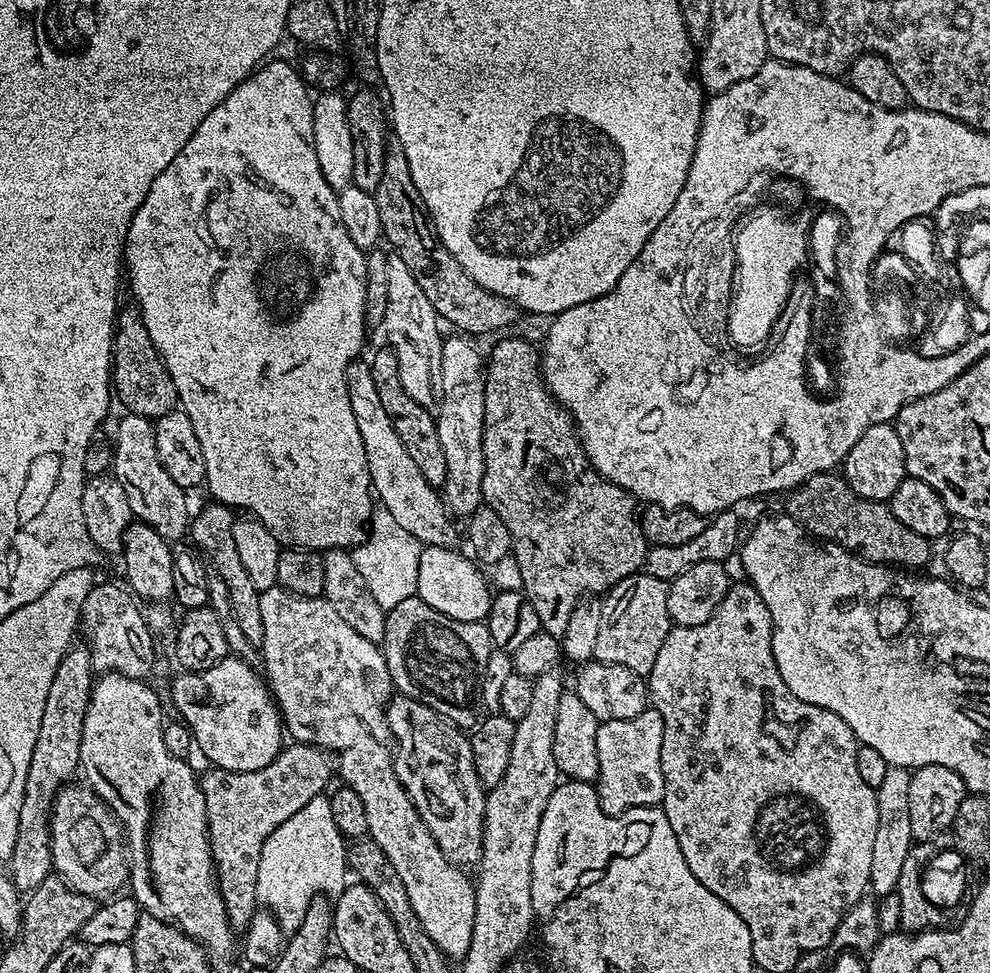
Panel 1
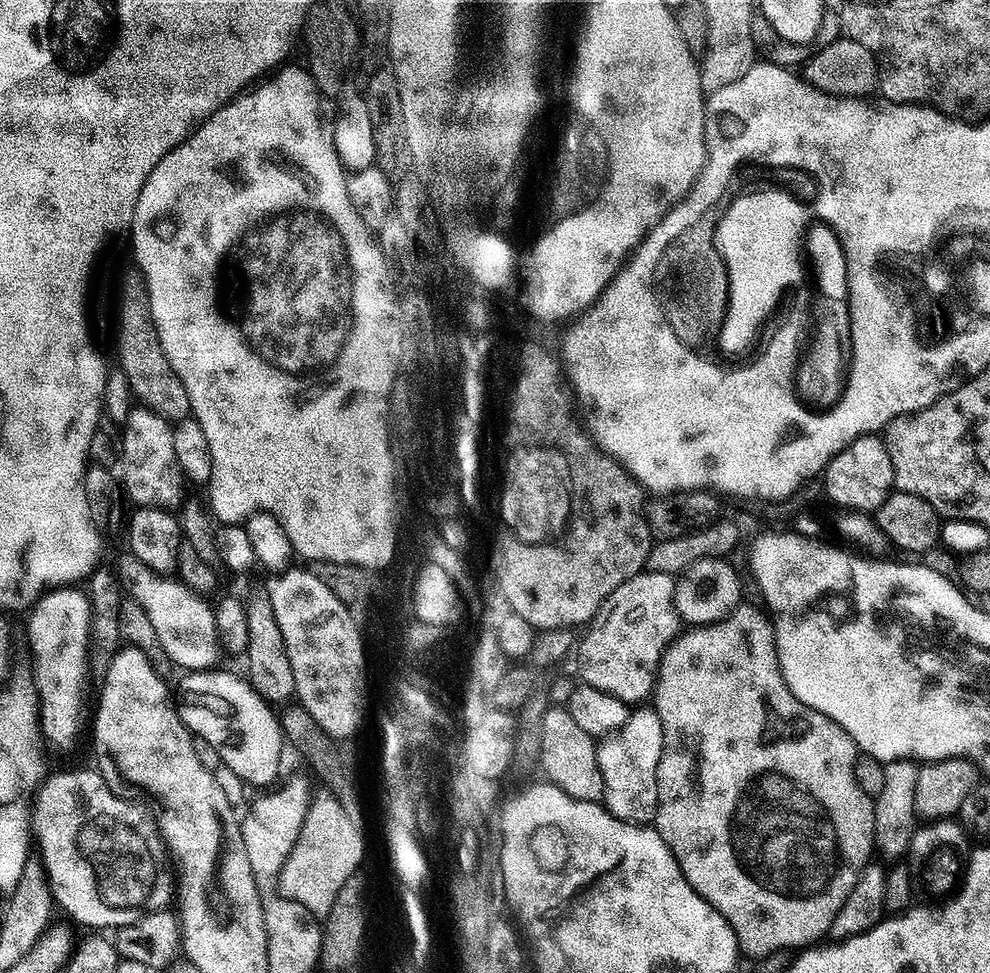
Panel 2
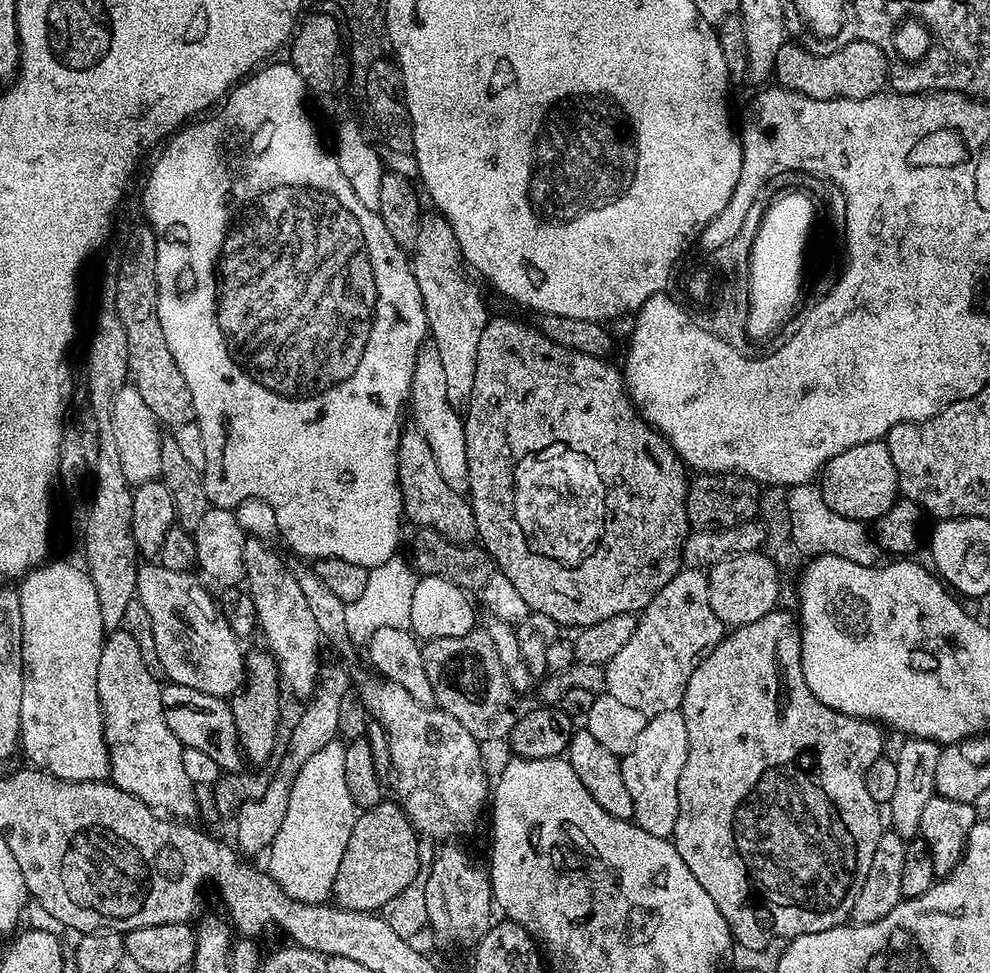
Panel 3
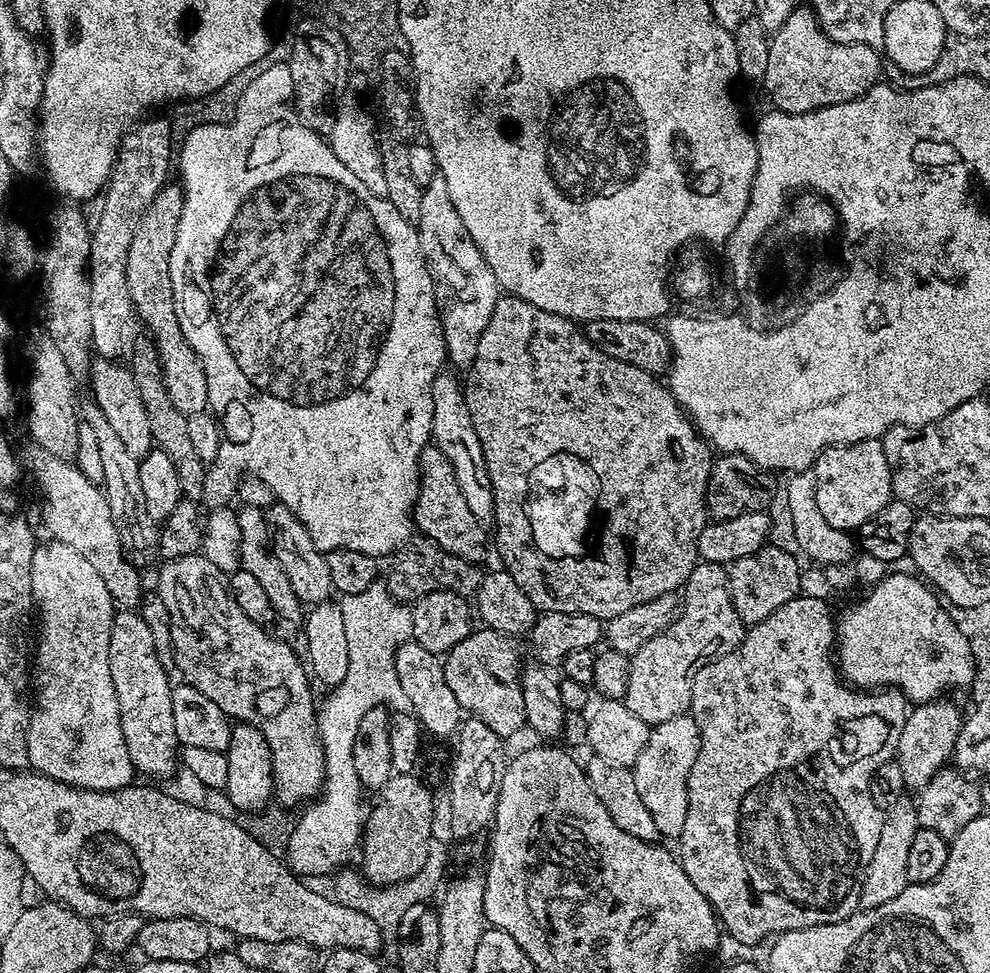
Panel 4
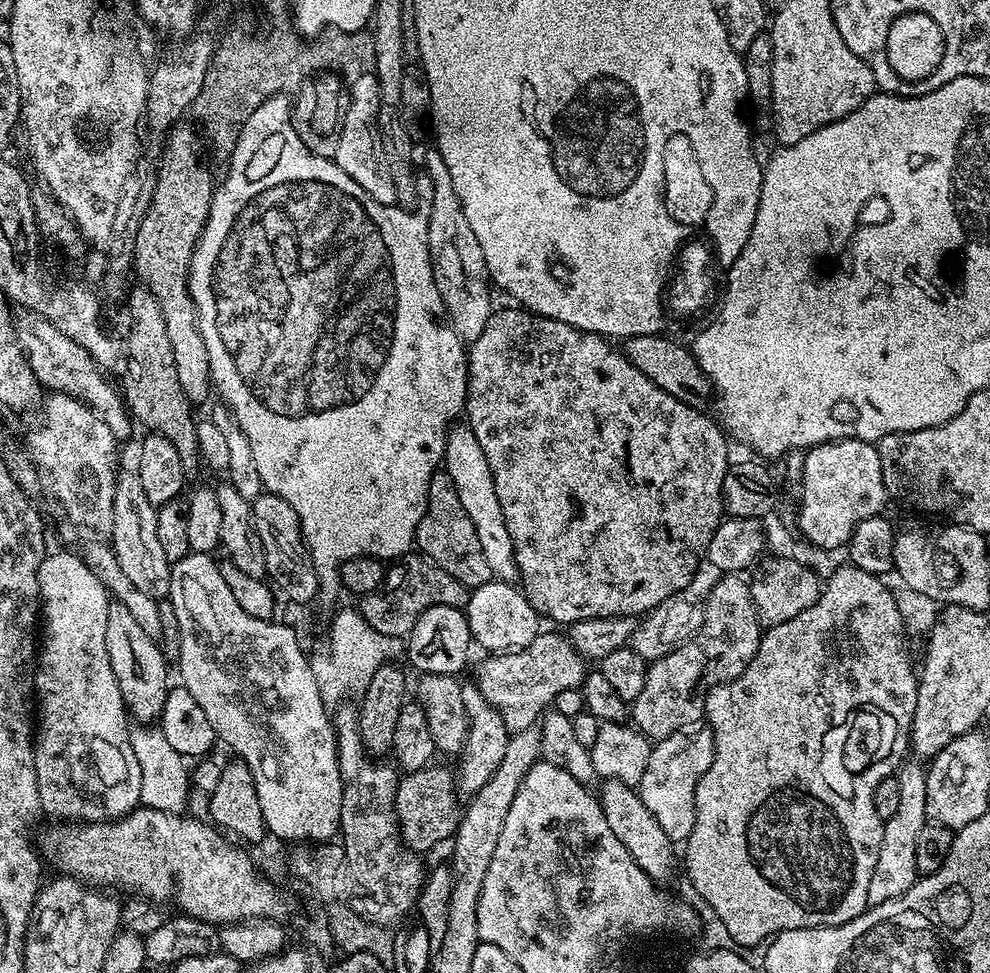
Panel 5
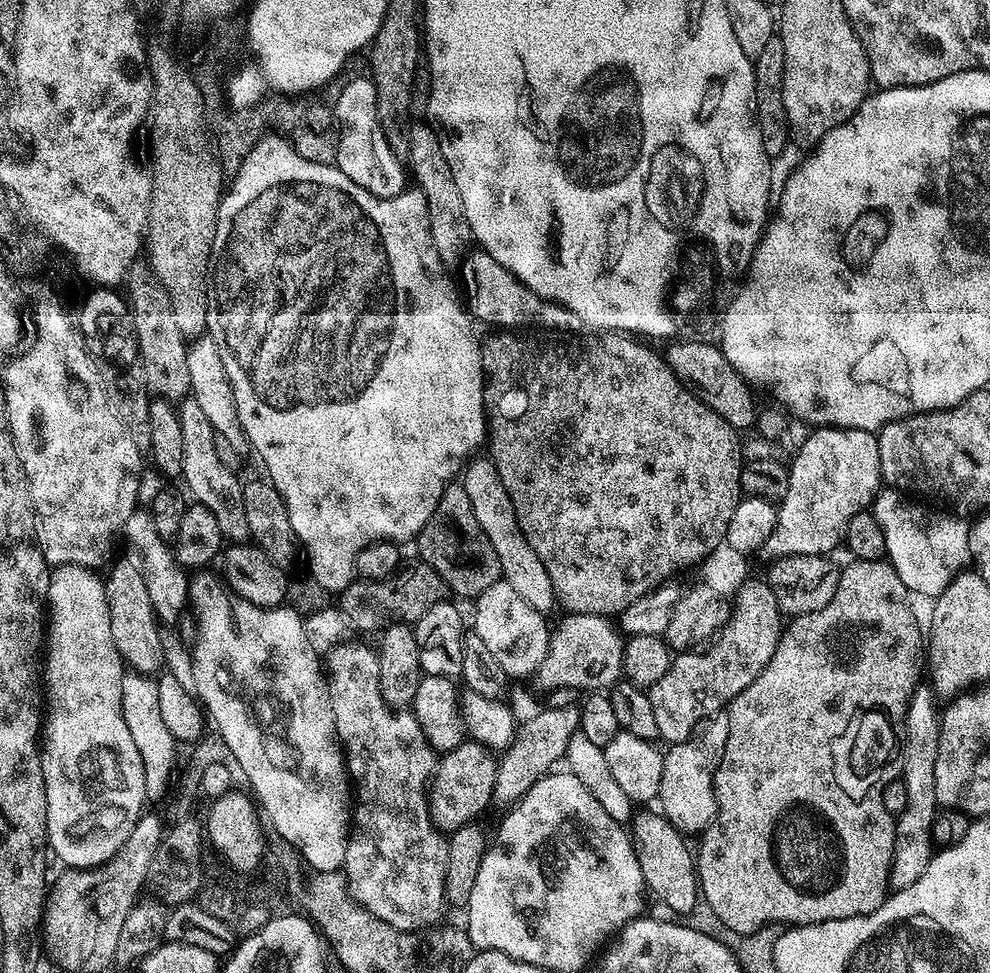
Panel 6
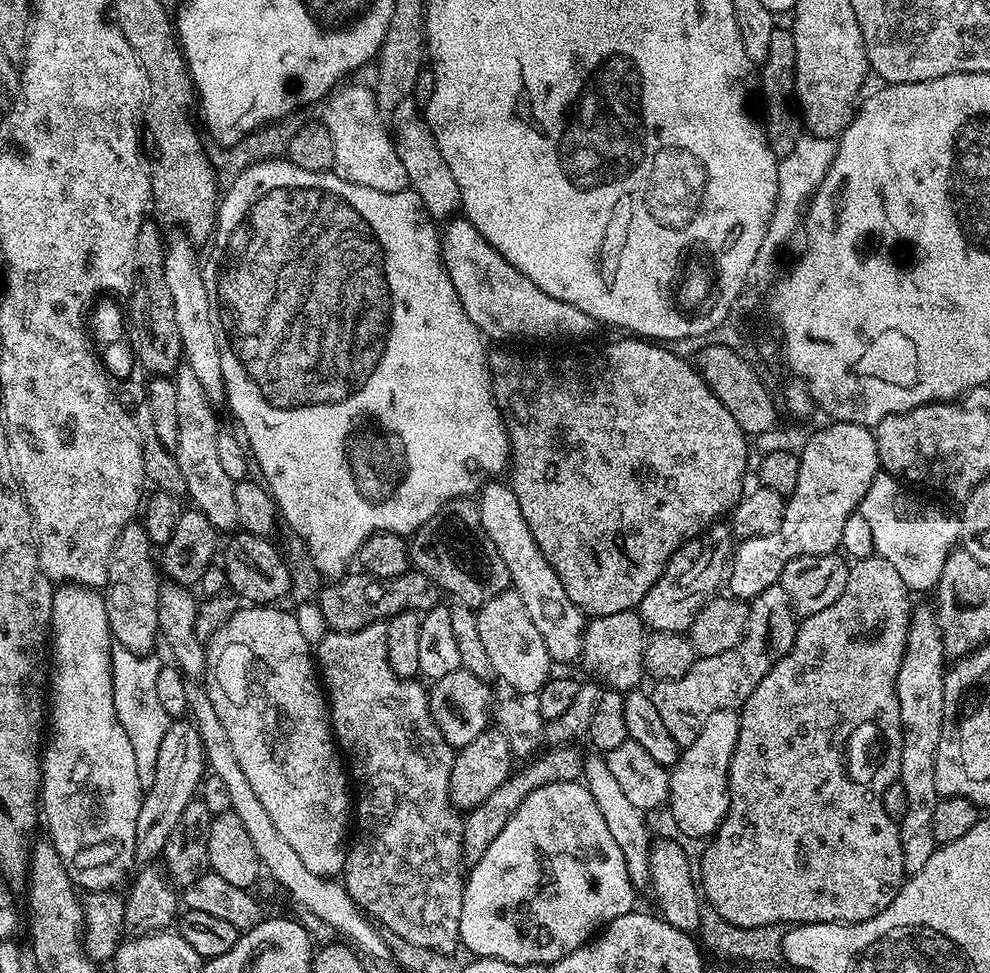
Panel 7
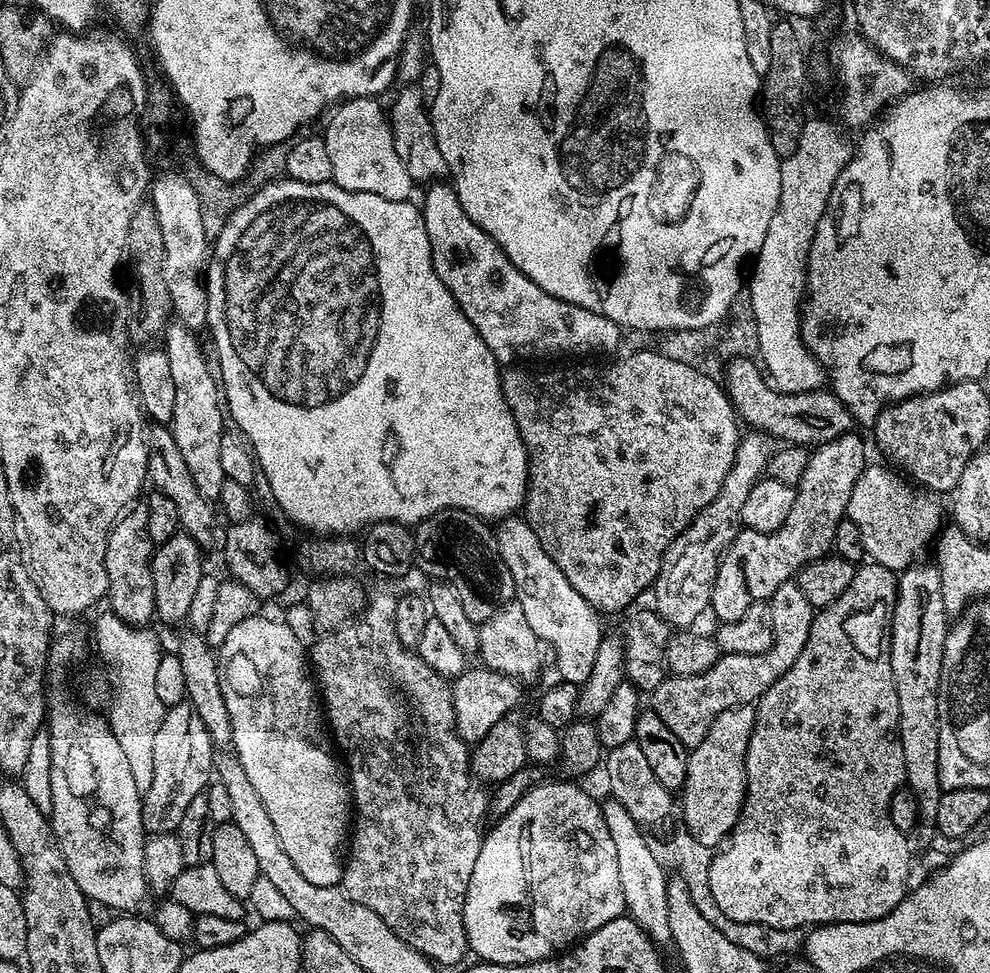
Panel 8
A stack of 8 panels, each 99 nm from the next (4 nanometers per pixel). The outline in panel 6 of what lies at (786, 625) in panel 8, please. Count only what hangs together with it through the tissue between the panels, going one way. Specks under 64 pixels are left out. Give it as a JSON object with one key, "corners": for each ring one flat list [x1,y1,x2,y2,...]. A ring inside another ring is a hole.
{"corners":[[748,578,737,589,729,618,715,639,695,654,677,655,666,674,647,689,659,739,668,740,669,745,682,742,693,736,701,720,727,709,732,700,762,674,766,662,774,658,781,631,782,613,772,587,767,579]]}

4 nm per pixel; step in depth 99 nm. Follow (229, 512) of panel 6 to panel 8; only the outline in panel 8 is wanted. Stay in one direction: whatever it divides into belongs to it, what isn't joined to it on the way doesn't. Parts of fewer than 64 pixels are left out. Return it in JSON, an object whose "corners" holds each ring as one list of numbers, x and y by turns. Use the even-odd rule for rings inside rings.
{"corners":[[179,322,169,323,162,347,170,358,170,378,174,378,174,414,170,431,190,468,200,494,215,501,224,485,222,470,222,438,226,431,226,412,222,407,222,388,217,377,208,369,208,360,200,349,197,333]]}

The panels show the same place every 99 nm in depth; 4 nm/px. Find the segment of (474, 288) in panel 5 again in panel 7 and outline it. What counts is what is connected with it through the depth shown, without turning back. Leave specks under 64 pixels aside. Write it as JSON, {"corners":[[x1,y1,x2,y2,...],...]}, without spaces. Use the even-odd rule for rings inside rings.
{"corners":[[401,104,396,112,397,135,400,136,398,158,402,166,406,166,408,188,418,194,424,204,424,210,436,222,444,222,457,215,461,207,458,182,454,182,454,174,450,174,450,166,446,166,446,158,442,150,438,150,438,142,431,133,430,126,420,116,412,104],[440,220,440,221,438,221]]}

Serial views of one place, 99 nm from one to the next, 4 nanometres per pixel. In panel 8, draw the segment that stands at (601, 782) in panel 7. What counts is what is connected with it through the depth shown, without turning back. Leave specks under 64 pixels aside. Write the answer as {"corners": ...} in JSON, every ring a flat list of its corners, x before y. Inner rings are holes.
{"corners":[[615,798,608,799,609,801,604,802,601,805,601,812,603,814,604,821,606,822,606,828,610,833,610,838,613,839,614,850,617,851,618,859,618,874,619,881,622,882,622,892,624,898,624,905,627,913,632,919,638,922,638,926,642,931,647,932,652,937,653,941,665,942,671,941,672,935,670,934,670,918,667,917,667,901,666,901,666,886,667,882,667,871,665,867,658,863,654,858,653,851,648,846,649,839,647,835,644,836,642,826,630,816,630,812,626,810,623,803]]}

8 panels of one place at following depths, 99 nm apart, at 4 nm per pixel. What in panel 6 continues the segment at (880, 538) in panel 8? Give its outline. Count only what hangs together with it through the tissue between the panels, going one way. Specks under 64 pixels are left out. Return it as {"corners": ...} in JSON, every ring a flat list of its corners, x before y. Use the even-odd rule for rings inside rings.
{"corners":[[884,486,876,493,870,511,876,517,878,526,882,526,882,534,886,538,886,559,894,566,909,593,916,595,917,592,920,596,935,598,941,596,952,580,969,567,970,524,967,519,955,514,931,512,923,506,928,507,905,498,894,488]]}

